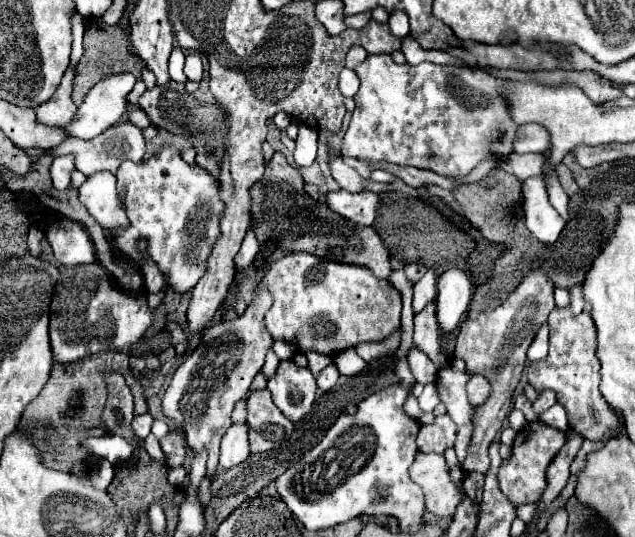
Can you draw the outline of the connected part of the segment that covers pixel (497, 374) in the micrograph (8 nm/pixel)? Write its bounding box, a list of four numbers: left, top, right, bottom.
[455,270,555,472]

